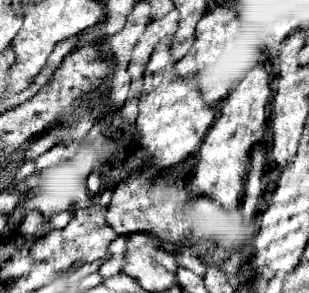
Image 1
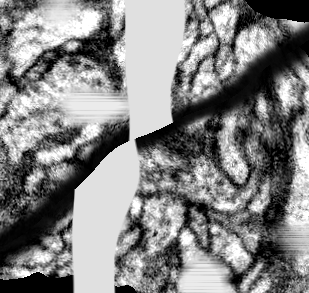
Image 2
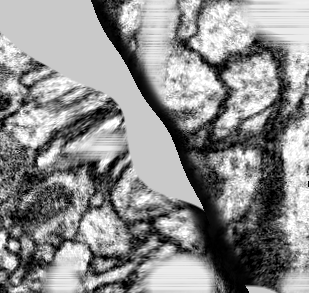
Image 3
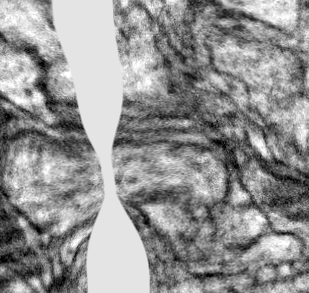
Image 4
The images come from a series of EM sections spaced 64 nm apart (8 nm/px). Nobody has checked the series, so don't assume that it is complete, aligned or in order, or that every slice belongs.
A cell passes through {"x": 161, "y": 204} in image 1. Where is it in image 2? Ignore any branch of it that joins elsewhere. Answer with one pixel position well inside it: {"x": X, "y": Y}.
{"x": 156, "y": 165}

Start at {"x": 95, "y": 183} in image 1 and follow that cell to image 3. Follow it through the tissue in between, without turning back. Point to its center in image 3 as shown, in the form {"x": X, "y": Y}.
{"x": 106, "y": 160}

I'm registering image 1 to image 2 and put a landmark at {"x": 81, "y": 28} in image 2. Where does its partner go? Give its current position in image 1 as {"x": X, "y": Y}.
{"x": 87, "y": 14}

